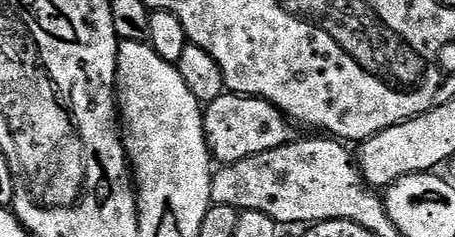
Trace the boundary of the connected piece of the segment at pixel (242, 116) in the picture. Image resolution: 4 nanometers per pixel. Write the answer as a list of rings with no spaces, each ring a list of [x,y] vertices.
[[[221,94],[212,103],[206,104],[203,111],[203,136],[207,139],[207,150],[210,158],[219,165],[236,163],[242,159],[284,147],[294,140],[295,135],[292,130],[294,128],[286,116],[280,114],[271,103],[267,103],[264,99],[249,99],[246,95]]]

